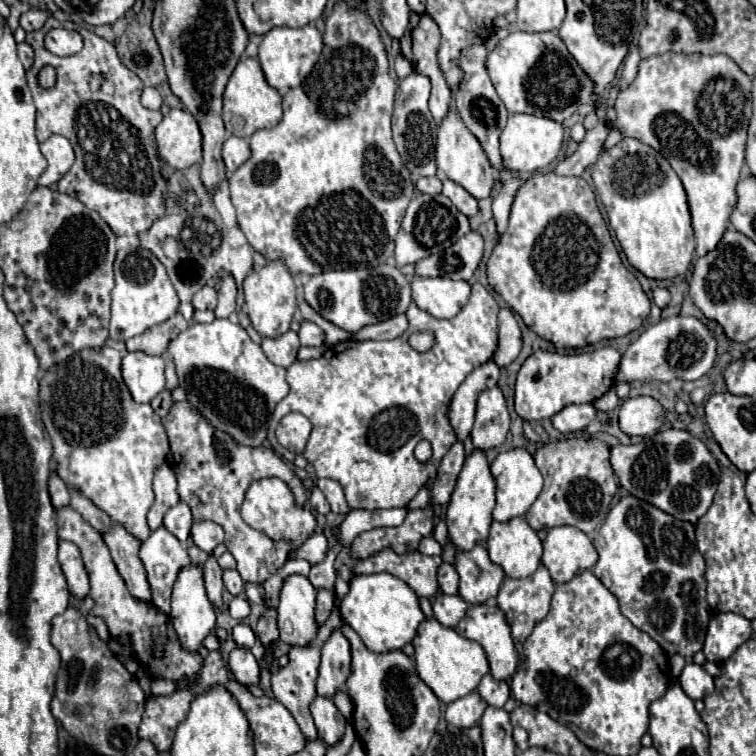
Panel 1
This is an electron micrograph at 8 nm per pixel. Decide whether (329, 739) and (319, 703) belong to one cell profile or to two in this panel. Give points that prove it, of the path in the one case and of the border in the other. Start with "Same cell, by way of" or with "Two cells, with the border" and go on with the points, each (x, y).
Same cell, by way of (329, 737), (324, 724)

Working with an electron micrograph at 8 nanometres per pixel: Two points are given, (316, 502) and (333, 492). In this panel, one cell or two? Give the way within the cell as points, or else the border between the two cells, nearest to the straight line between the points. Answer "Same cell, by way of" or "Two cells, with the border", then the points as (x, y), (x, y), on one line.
Two cells, with the border (315, 486), (319, 487), (321, 489), (321, 492), (323, 492), (323, 494), (325, 495), (327, 502), (329, 502), (330, 504), (330, 511)

